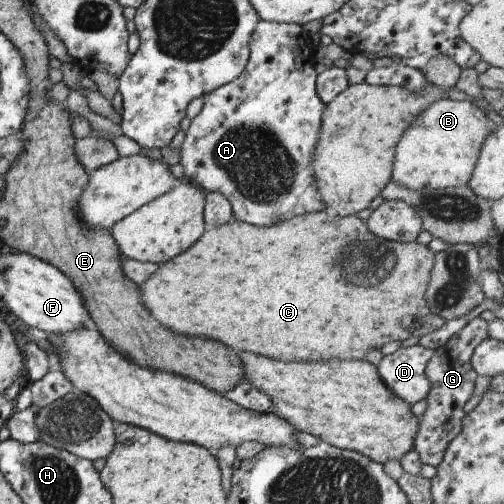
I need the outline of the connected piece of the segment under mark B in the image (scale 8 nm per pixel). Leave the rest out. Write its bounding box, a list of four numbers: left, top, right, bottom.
[391,100,492,190]

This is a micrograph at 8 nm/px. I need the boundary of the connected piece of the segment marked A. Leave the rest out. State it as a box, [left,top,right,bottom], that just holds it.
[180,22,326,227]

